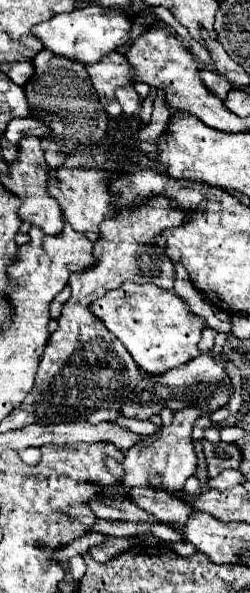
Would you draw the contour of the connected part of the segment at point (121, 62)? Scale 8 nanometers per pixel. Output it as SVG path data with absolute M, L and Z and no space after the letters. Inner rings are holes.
M108 53L106 57L102 57L102 61L96 61L94 65L84 65L84 69L86 73L90 73L90 81L106 109L106 115L110 119L118 117L122 113L122 107L116 101L114 89L132 83L126 57L120 53Z

